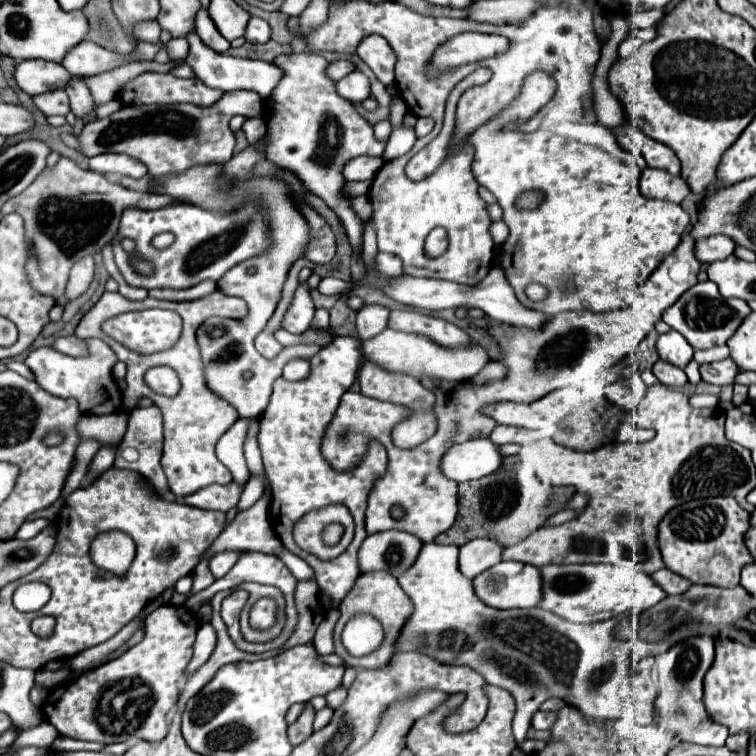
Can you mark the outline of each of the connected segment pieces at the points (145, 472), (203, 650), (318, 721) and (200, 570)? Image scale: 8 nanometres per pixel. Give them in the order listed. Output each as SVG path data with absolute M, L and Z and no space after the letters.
M151 405L151 407L135 407L129 413L129 425L127 425L127 433L118 446L114 467L118 469L131 469L141 473L157 491L165 491L167 487L167 479L161 467L161 455L163 455L163 419L159 413L159 407Z
M201 623L193 645L193 659L189 661L185 673L189 675L195 669L199 669L199 665L203 665L207 661L207 657L213 649L215 649L215 631L210 623Z
M323 707L322 710L317 711L313 723L314 731L321 729L321 727L325 727L325 725L331 721L331 715L333 715L333 709L331 709L331 707Z
M201 561L195 569L193 569L193 593L199 593L199 591L203 591L203 589L207 589L213 581L215 581L215 577L211 575L211 571L209 571L209 567L207 567L207 561Z

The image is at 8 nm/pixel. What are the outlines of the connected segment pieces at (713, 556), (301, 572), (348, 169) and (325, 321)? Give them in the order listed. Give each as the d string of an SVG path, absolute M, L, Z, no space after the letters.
M733 497L697 499L671 509L659 523L657 543L667 569L687 577L691 583L735 587L739 569L753 561L745 547L745 531L749 529L749 513L743 511Z
M261 497L261 501L255 503L255 507L237 513L237 517L233 519L233 523L223 531L223 535L219 535L219 537L213 541L213 545L201 555L201 559L211 559L213 555L223 553L223 551L229 551L229 549L233 549L233 551L261 551L261 553L279 557L279 559L287 565L287 569L289 569L299 581L301 581L301 579L313 579L313 577L315 577L315 575L313 575L313 569L311 569L301 557L295 557L291 551L287 551L285 545L281 545L281 541L277 539L275 531L271 529L271 525L269 525L269 503L271 503L271 497Z
M355 157L343 167L343 177L347 181L365 181L373 179L377 171L383 167L381 159L375 157Z
M317 309L311 329L327 329L329 327L329 311L327 309Z

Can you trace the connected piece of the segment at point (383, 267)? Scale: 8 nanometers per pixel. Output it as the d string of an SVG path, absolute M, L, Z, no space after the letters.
M377 253L377 269L383 273L383 275L399 275L403 273L401 269L401 259L395 257L395 255L389 255L389 253Z

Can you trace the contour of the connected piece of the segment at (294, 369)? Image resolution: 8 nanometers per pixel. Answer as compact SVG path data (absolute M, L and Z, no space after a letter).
M305 359L289 361L283 369L283 379L287 379L287 381L301 381L307 375L309 375L309 361L305 361Z

